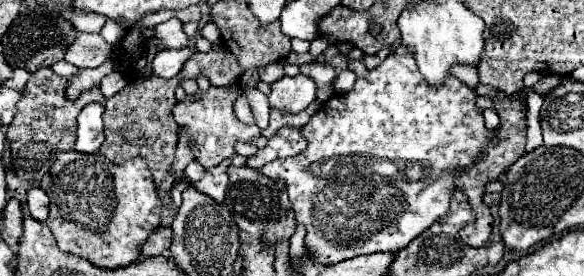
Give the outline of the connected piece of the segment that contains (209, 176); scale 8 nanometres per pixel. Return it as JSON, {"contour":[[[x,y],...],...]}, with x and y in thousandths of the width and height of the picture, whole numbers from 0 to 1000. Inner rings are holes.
{"contour":[[[406,562],[406,569],[399,569],[399,576],[392,576],[392,583],[382,583],[378,598],[372,598],[368,612],[358,612],[354,627],[351,627],[351,641],[344,649],[344,656],[337,656],[337,663],[330,663],[344,699],[351,699],[351,707],[358,707],[358,714],[365,714],[368,728],[382,728],[385,721],[385,685],[389,685],[389,605],[392,598],[420,598],[423,591],[423,569],[413,569],[413,562]]]}

